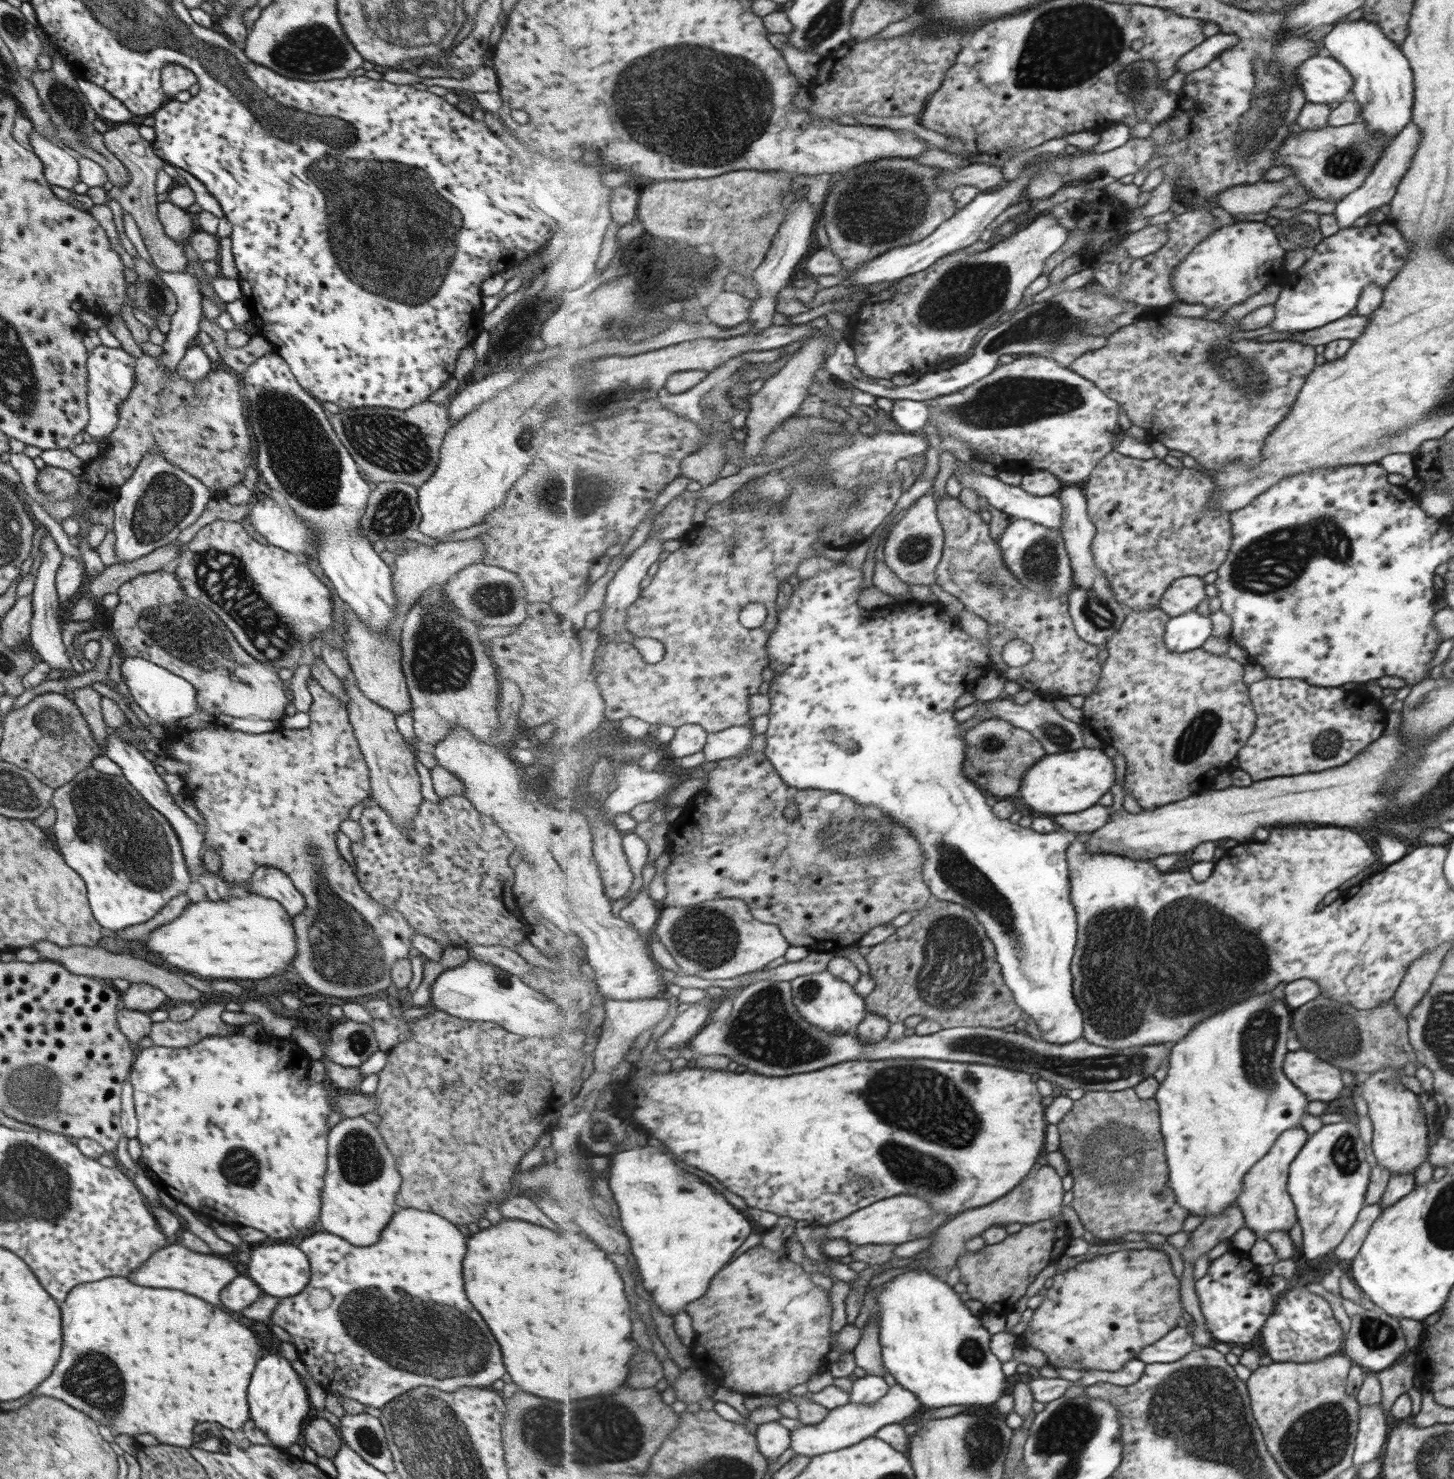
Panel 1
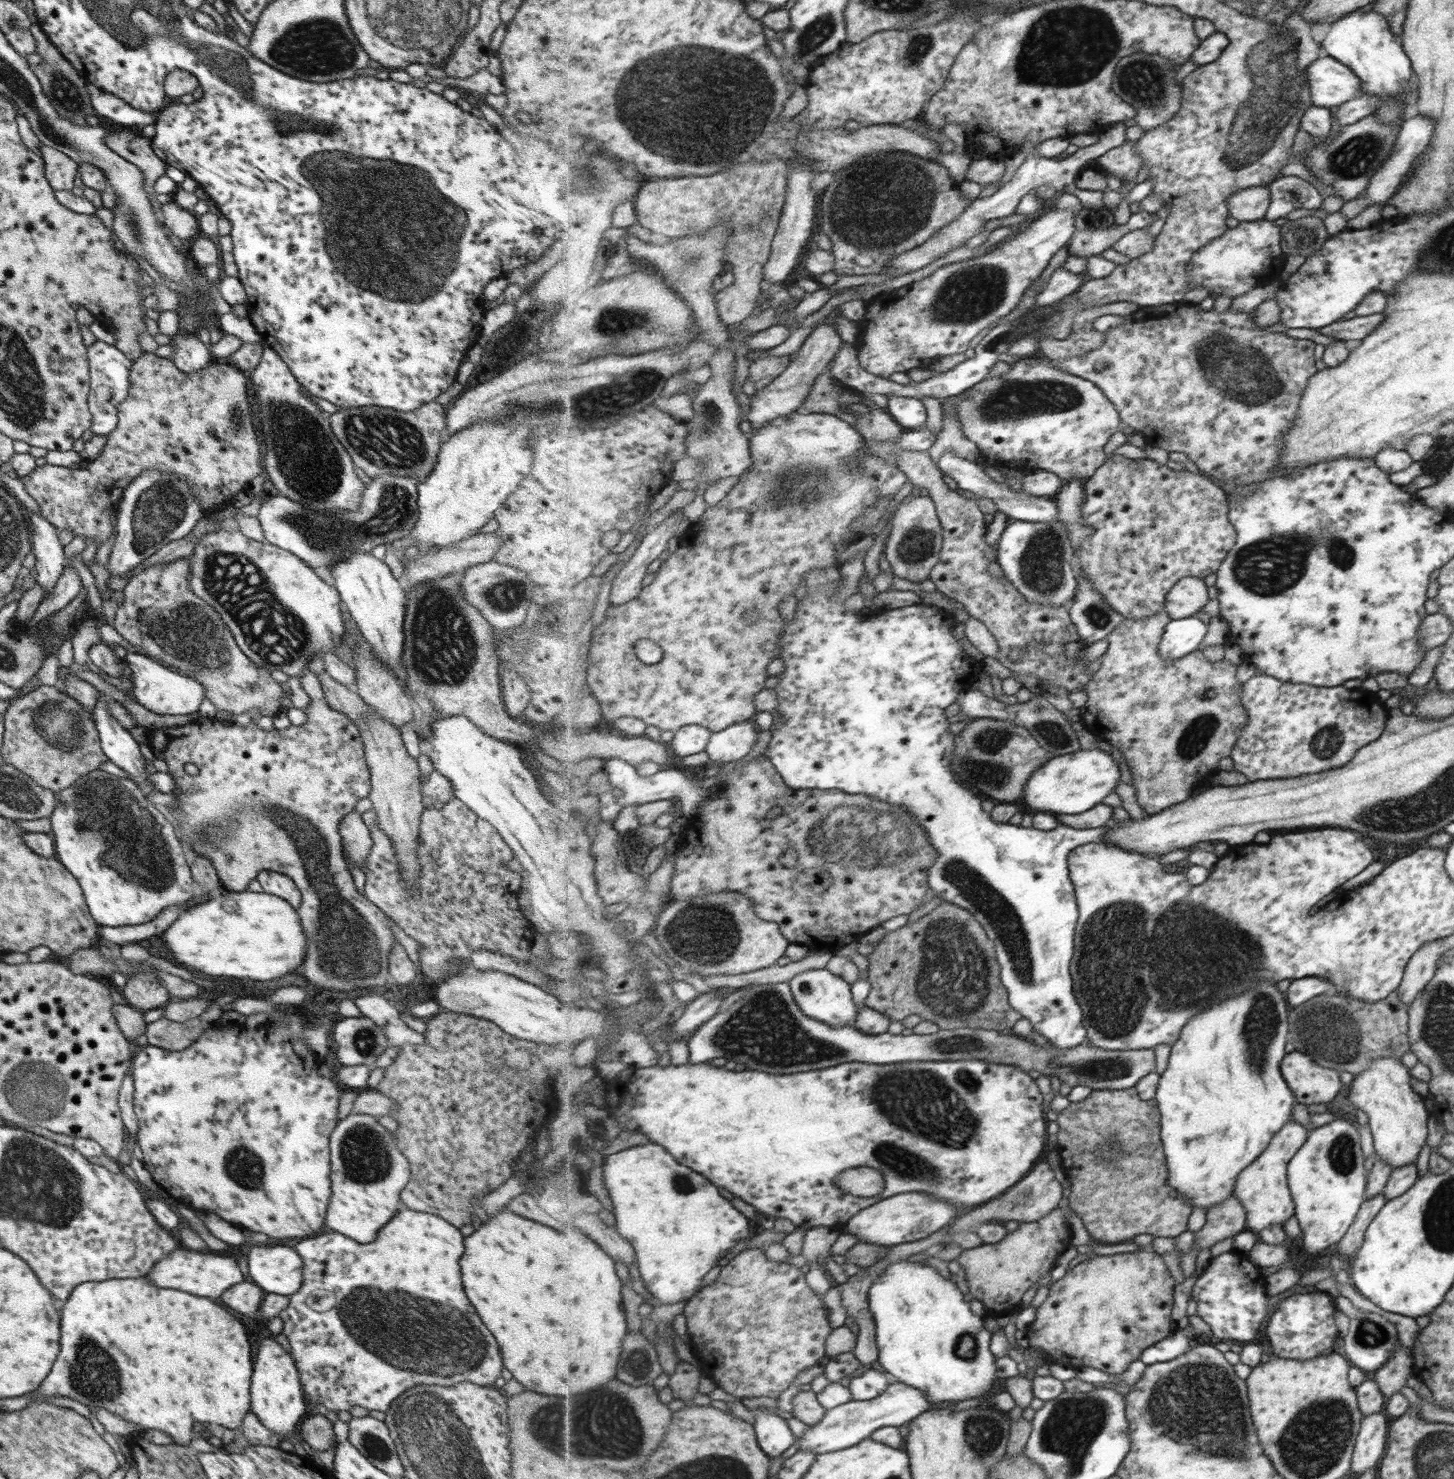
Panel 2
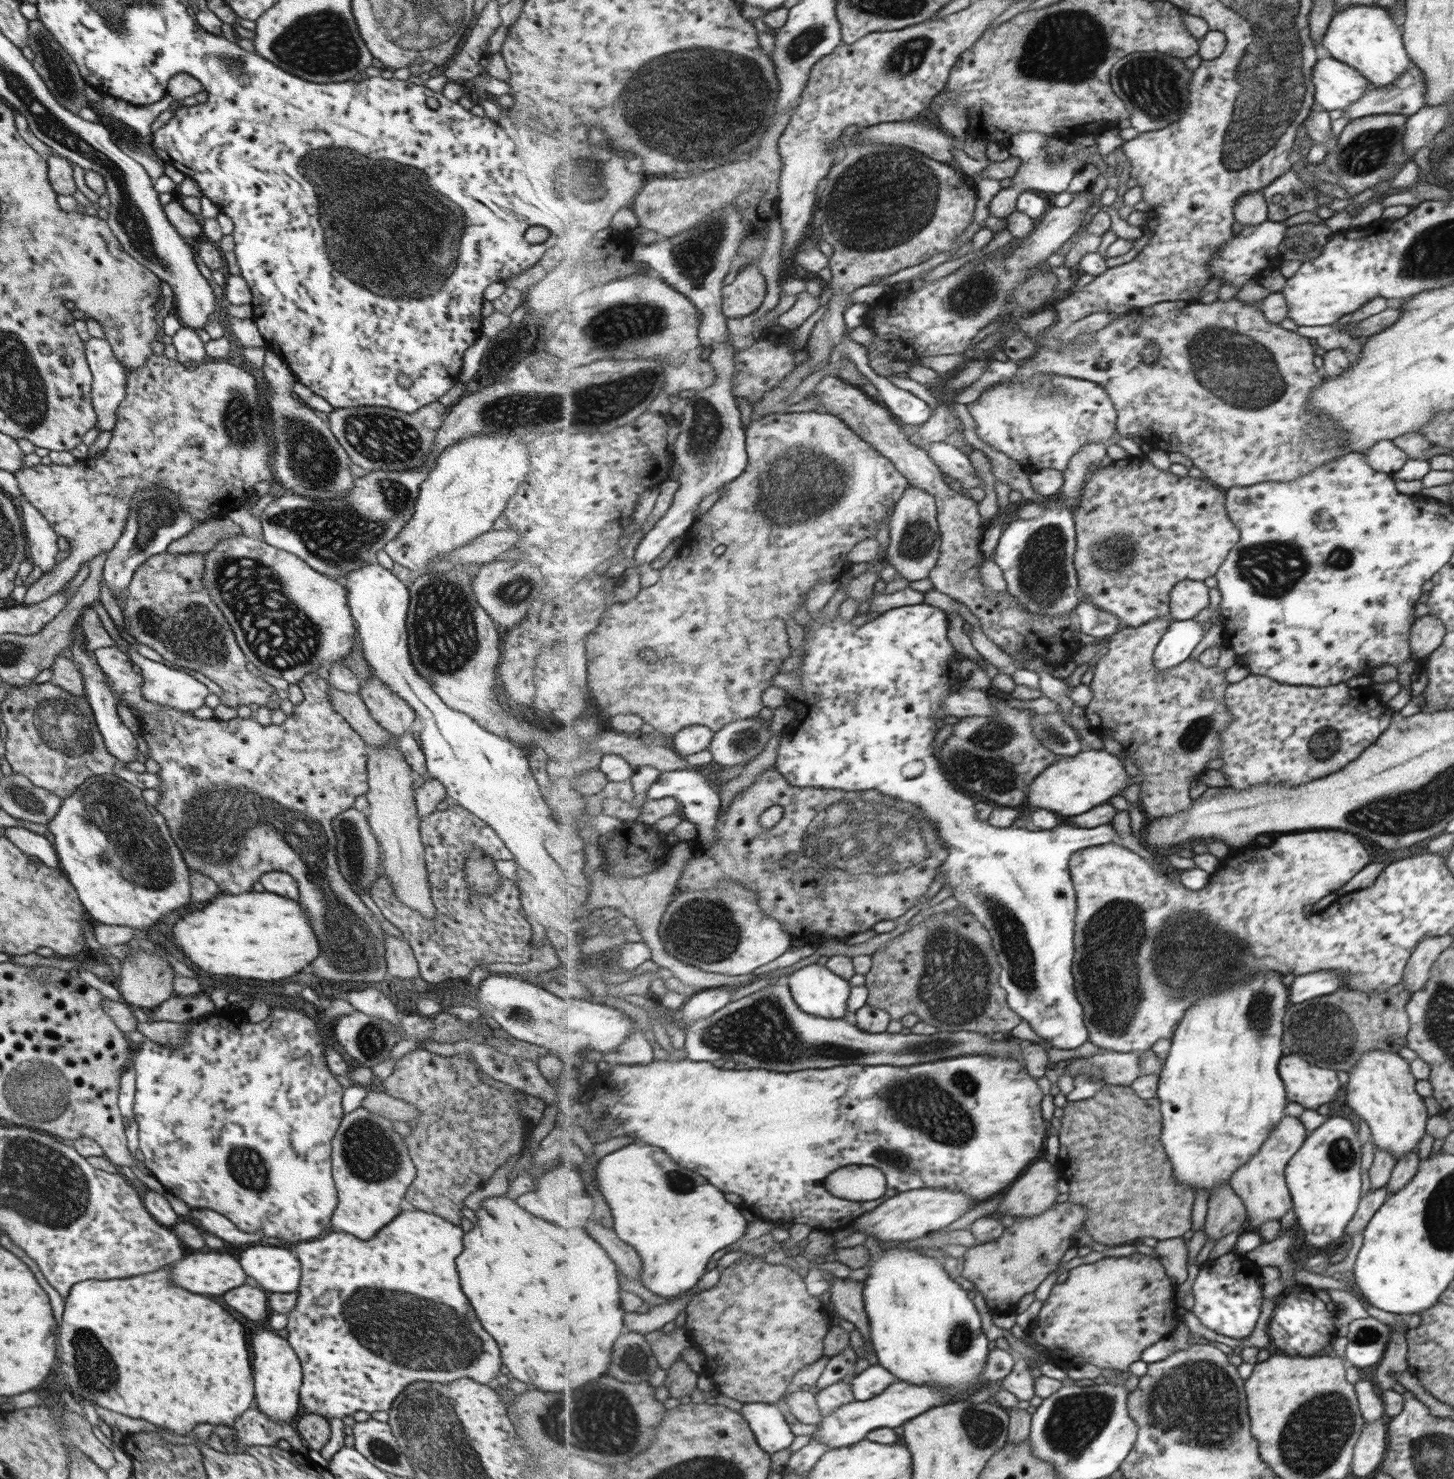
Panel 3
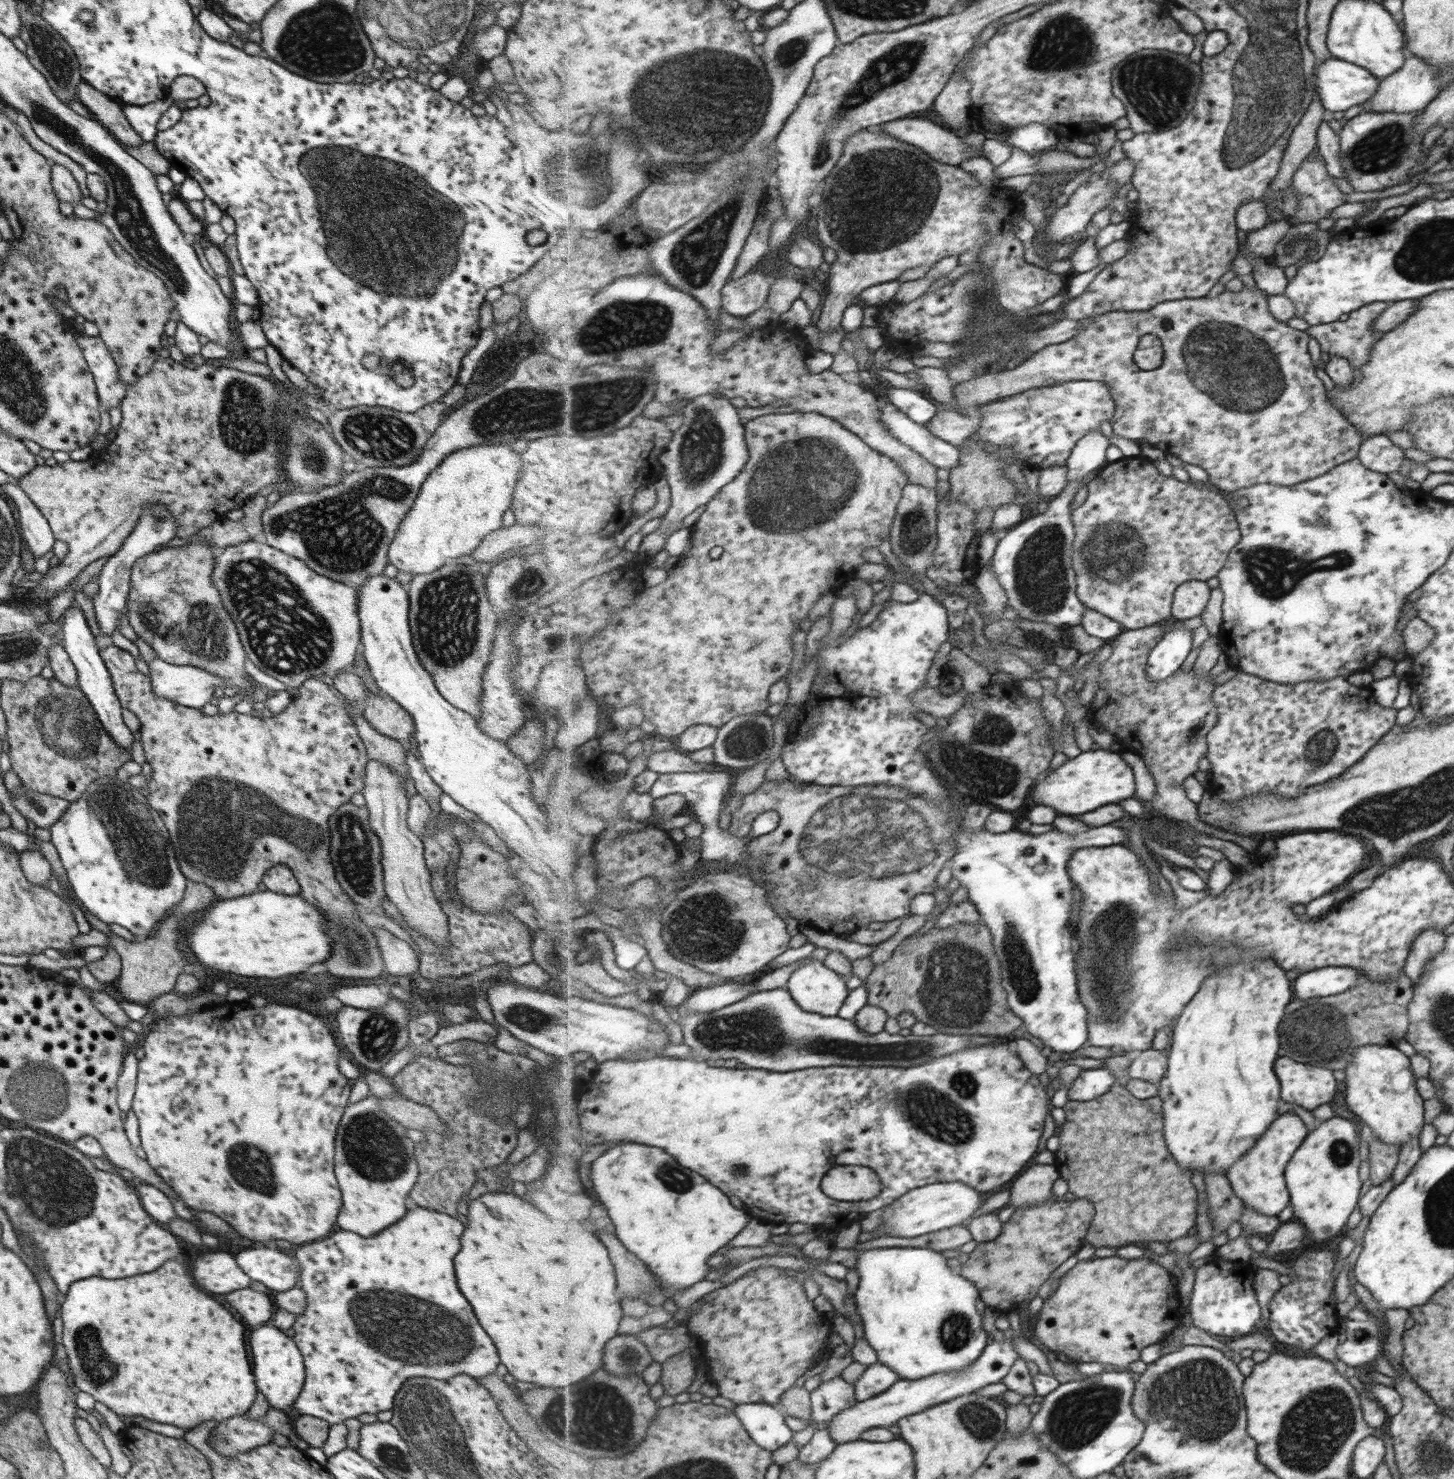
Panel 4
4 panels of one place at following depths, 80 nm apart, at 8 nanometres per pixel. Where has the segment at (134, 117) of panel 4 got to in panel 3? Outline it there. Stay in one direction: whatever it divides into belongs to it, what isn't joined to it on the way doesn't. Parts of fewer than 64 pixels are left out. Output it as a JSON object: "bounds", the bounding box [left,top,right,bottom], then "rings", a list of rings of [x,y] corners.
{"bounds":[100,94,174,141],"rings":[[[104,94],[100,112],[107,116],[113,116],[114,119],[127,124],[137,132],[139,139],[146,141],[152,135],[152,130],[150,129],[152,123],[162,112],[170,108],[170,104],[174,100],[173,96],[167,94],[158,102],[144,106],[134,106],[125,100]]]}

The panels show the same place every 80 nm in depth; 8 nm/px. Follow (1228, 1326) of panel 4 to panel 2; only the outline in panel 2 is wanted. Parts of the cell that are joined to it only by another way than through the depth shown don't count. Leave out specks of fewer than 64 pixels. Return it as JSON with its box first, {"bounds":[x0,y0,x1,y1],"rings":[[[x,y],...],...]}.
{"bounds":[1192,1252,1266,1342],"rings":[[[1228,1252],[1212,1259],[1203,1275],[1198,1278],[1192,1291],[1198,1302],[1199,1316],[1209,1324],[1215,1340],[1252,1342],[1258,1328],[1266,1320],[1266,1290],[1262,1271],[1248,1260],[1242,1260]]]}

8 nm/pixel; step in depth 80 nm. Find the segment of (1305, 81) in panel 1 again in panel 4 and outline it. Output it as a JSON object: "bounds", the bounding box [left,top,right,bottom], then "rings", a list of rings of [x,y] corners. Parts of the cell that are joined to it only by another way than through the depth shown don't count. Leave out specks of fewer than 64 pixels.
{"bounds":[1316,56,1381,114],"rings":[[[1332,56],[1319,65],[1316,73],[1318,96],[1328,114],[1373,98],[1381,81],[1364,67]]]}

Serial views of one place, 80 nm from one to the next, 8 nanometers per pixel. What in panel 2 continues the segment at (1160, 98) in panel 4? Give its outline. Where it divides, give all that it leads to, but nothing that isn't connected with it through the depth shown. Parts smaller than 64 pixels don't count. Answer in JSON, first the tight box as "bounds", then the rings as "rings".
{"bounds":[1114,51,1185,132],"rings":[[[1142,51],[1124,58],[1119,62],[1119,68],[1114,76],[1115,90],[1139,110],[1135,120],[1143,130],[1147,132],[1159,129],[1182,110],[1185,88],[1183,82],[1180,84],[1176,80],[1179,67],[1172,59],[1161,54],[1148,54]]]}

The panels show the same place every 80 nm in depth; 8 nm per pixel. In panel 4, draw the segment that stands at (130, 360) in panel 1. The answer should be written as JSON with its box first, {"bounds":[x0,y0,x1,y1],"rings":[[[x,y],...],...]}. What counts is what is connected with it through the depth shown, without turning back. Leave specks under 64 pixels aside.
{"bounds":[77,335,127,410],"rings":[[[77,335],[82,355],[87,368],[93,374],[95,380],[99,404],[107,410],[120,404],[125,397],[127,389],[123,380],[119,377],[116,362],[103,339],[93,336]]]}

